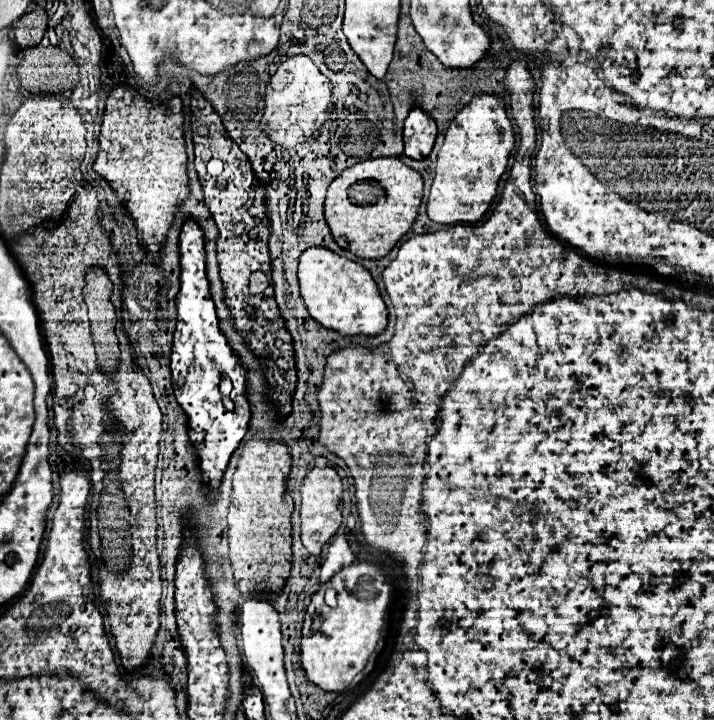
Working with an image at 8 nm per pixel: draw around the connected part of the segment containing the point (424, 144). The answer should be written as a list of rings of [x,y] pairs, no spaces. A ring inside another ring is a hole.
[[[413,108],[405,120],[403,140],[405,140],[405,156],[413,160],[423,160],[431,154],[437,136],[437,126],[429,114],[421,108]]]

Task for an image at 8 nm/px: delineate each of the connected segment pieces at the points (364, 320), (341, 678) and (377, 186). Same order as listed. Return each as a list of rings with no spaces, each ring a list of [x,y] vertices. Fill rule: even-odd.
[[[309,248],[299,260],[299,284],[301,298],[305,300],[311,318],[323,328],[335,330],[341,336],[379,336],[387,328],[387,306],[379,294],[377,282],[373,282],[373,276],[361,264],[327,248]]]
[[[355,562],[337,572],[327,584],[313,594],[305,614],[305,628],[301,636],[301,668],[309,682],[325,692],[343,692],[351,680],[365,668],[375,651],[386,625],[387,608],[391,602],[391,584],[385,582],[383,572],[375,564]],[[327,588],[337,590],[337,606],[329,608],[323,602]],[[315,616],[323,616],[319,630],[309,630]]]
[[[399,158],[363,160],[337,176],[325,198],[325,220],[333,240],[359,258],[383,258],[411,230],[423,196],[423,178]]]

